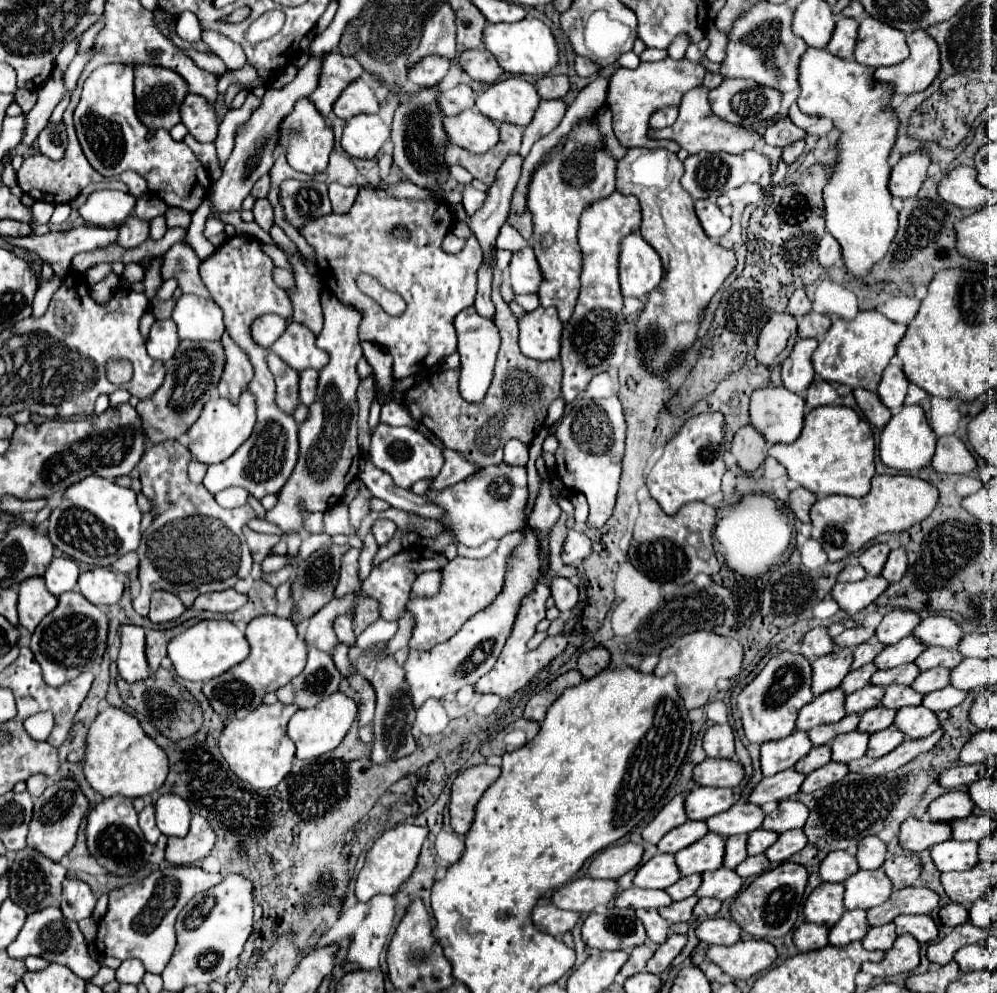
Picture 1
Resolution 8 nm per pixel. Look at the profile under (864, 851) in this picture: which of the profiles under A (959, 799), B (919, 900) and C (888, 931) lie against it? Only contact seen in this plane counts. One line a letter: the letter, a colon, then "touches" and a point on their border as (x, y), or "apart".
A: apart
B: apart
C: apart

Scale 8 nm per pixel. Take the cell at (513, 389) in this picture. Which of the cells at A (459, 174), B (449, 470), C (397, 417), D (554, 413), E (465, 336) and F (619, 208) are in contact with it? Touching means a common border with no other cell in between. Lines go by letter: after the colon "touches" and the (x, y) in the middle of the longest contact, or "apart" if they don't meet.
A: apart
B: touches (464, 455)
C: touches (410, 412)
D: touches (547, 409)
E: touches (488, 387)
F: touches (561, 378)

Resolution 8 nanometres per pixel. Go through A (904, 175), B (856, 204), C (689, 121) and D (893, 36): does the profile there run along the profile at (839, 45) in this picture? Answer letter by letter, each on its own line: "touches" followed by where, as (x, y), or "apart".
A: apart
B: touches (837, 56)
C: apart
D: touches (856, 40)

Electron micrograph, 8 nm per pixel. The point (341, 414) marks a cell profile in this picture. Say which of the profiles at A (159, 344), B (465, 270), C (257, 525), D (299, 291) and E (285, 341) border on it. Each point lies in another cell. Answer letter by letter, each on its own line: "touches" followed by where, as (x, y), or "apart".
A: apart
B: touches (348, 305)
C: touches (275, 524)
D: touches (322, 313)
E: touches (325, 351)

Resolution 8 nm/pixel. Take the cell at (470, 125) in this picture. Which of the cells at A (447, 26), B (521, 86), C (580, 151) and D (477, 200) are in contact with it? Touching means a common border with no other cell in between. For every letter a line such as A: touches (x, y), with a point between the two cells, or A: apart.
A: apart
B: touches (486, 116)
C: apart
D: apart

